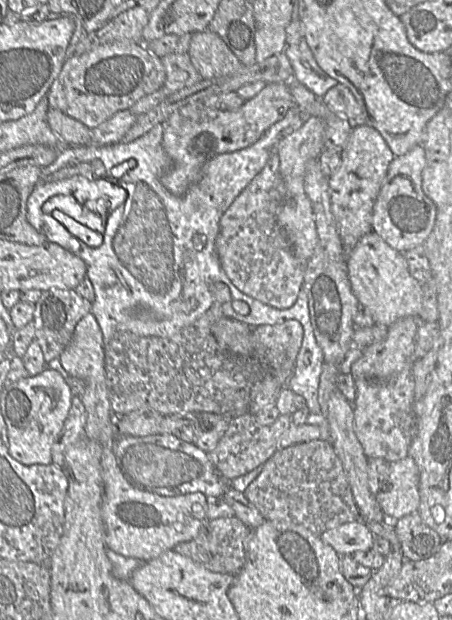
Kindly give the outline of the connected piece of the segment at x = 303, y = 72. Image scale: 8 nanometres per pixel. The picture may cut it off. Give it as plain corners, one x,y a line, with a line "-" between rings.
305,40
287,45
283,52
292,65
295,80
317,97
321,98
329,89
339,84
319,67

